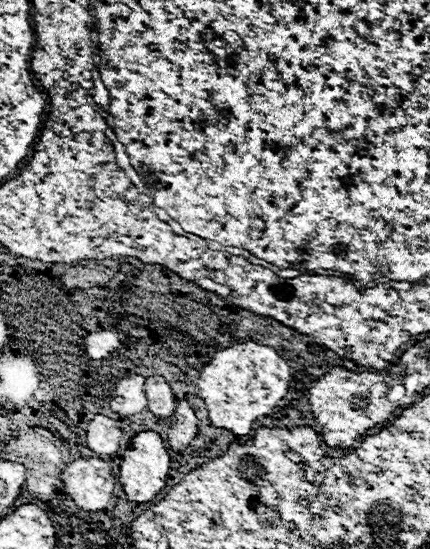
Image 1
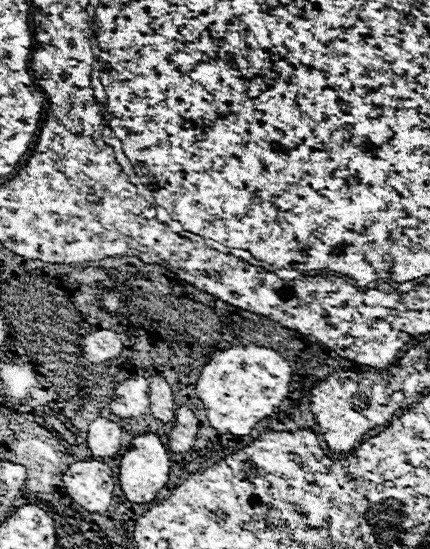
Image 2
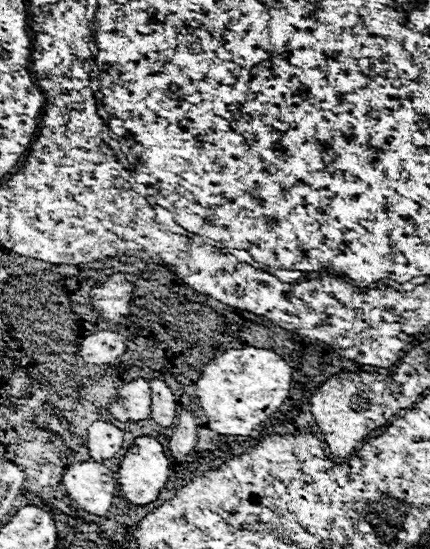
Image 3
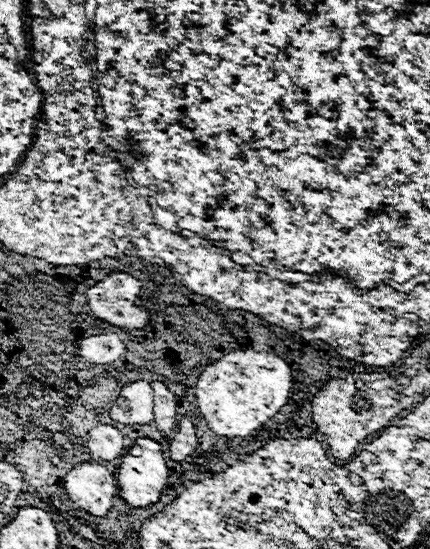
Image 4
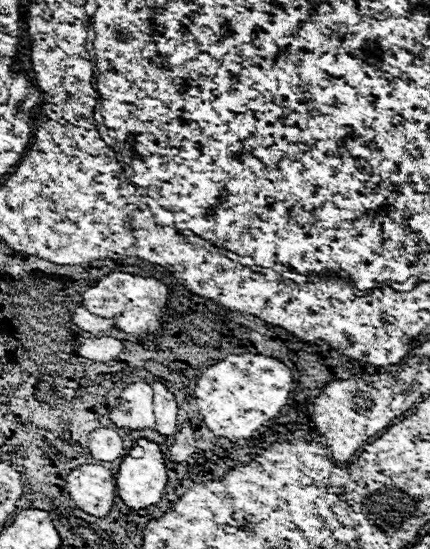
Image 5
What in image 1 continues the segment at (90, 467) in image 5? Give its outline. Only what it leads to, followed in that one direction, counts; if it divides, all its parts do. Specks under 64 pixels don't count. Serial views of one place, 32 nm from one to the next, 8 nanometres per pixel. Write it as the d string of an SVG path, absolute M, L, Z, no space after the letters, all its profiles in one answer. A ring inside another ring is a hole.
M80 458L62 472L62 482L70 498L88 512L104 512L112 500L116 478L102 458Z

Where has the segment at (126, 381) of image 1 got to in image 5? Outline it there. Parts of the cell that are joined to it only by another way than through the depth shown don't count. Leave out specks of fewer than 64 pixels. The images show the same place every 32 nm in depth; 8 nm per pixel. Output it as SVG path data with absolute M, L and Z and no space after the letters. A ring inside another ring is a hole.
M146 382L130 384L124 388L118 406L110 412L110 420L118 428L128 430L142 430L142 428L156 428L154 412L152 412L152 386Z

